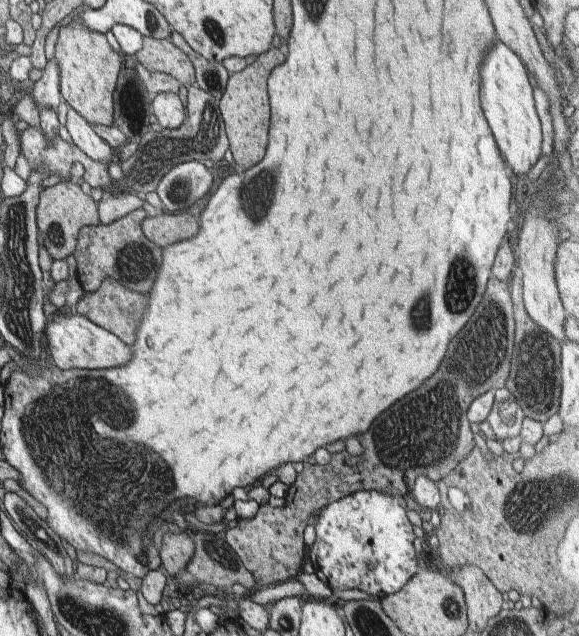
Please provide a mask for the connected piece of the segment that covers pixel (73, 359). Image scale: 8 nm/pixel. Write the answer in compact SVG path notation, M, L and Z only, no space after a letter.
M70 312L64 315L58 313L53 320L48 321L44 335L46 339L46 356L62 371L68 371L69 369L110 369L123 366L131 357L130 346L124 344L124 342L112 334L112 332L98 327L88 320L88 318L80 314L73 316Z

